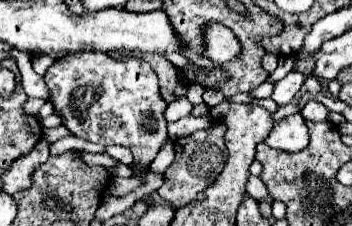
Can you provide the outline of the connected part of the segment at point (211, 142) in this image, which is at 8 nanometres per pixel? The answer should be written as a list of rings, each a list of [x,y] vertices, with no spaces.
[[[218,124],[208,130],[200,130],[200,132],[194,132],[190,136],[182,136],[176,140],[176,158],[166,168],[164,184],[158,188],[158,196],[162,200],[172,204],[174,208],[182,208],[182,206],[190,204],[198,196],[198,192],[202,192],[216,180],[216,176],[220,174],[220,170],[228,158],[228,152],[224,152],[226,150],[224,132],[226,132],[224,124]]]

